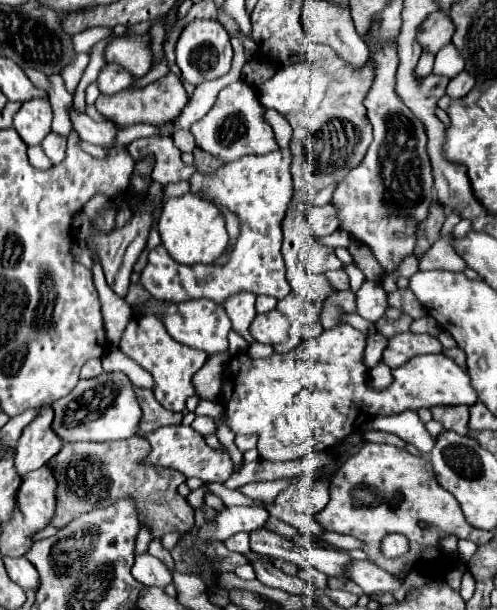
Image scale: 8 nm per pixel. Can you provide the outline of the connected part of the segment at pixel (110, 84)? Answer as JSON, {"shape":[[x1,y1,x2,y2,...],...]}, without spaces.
{"shape":[[106,64,100,70,98,86,100,86,102,94,116,94,116,92,132,86,134,80,136,78,128,70,124,70,120,64]]}

